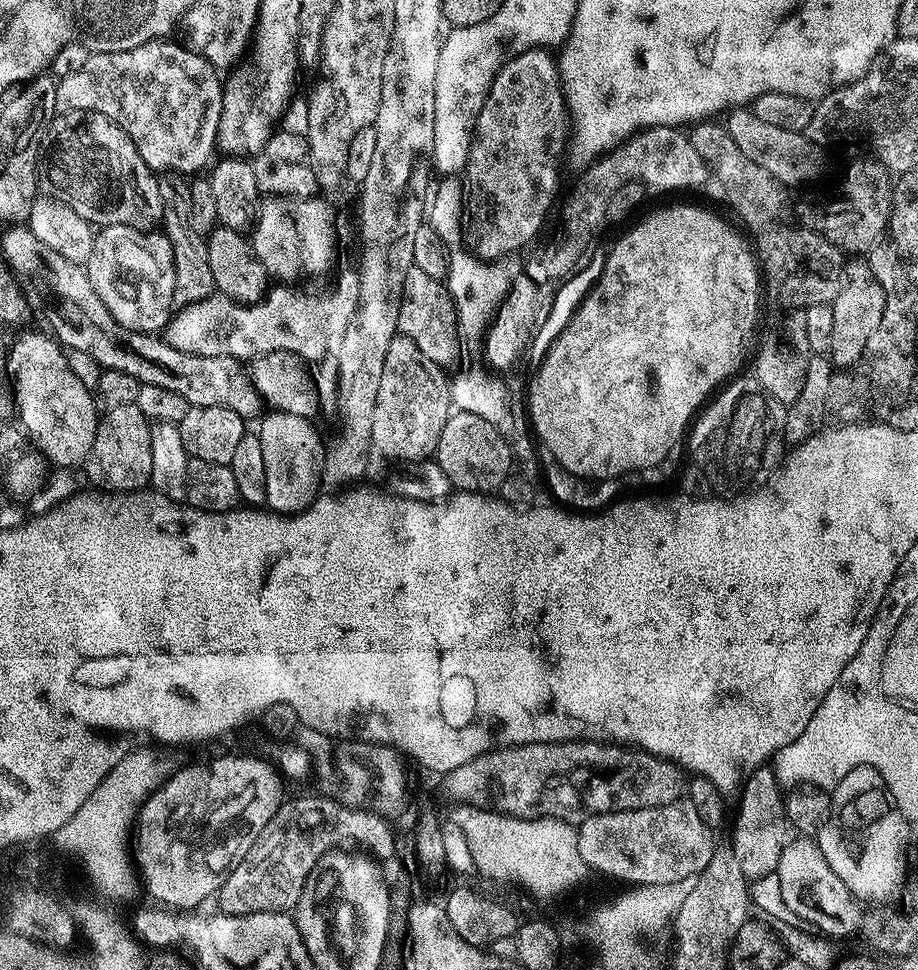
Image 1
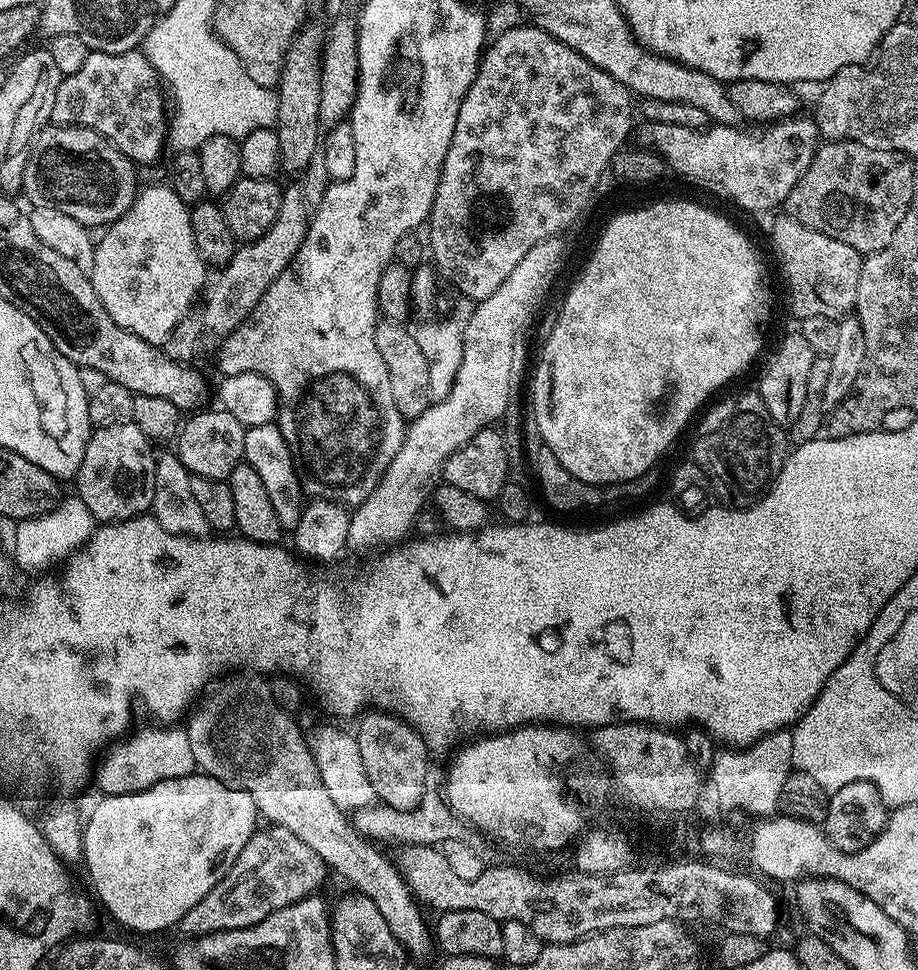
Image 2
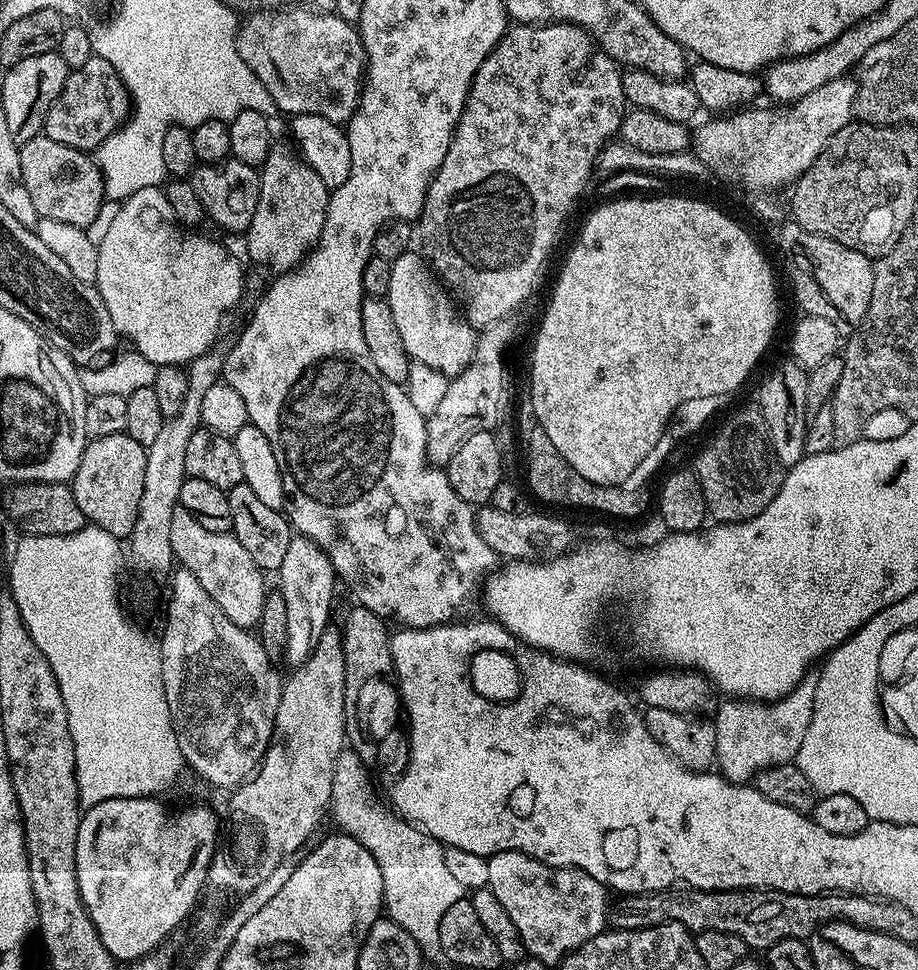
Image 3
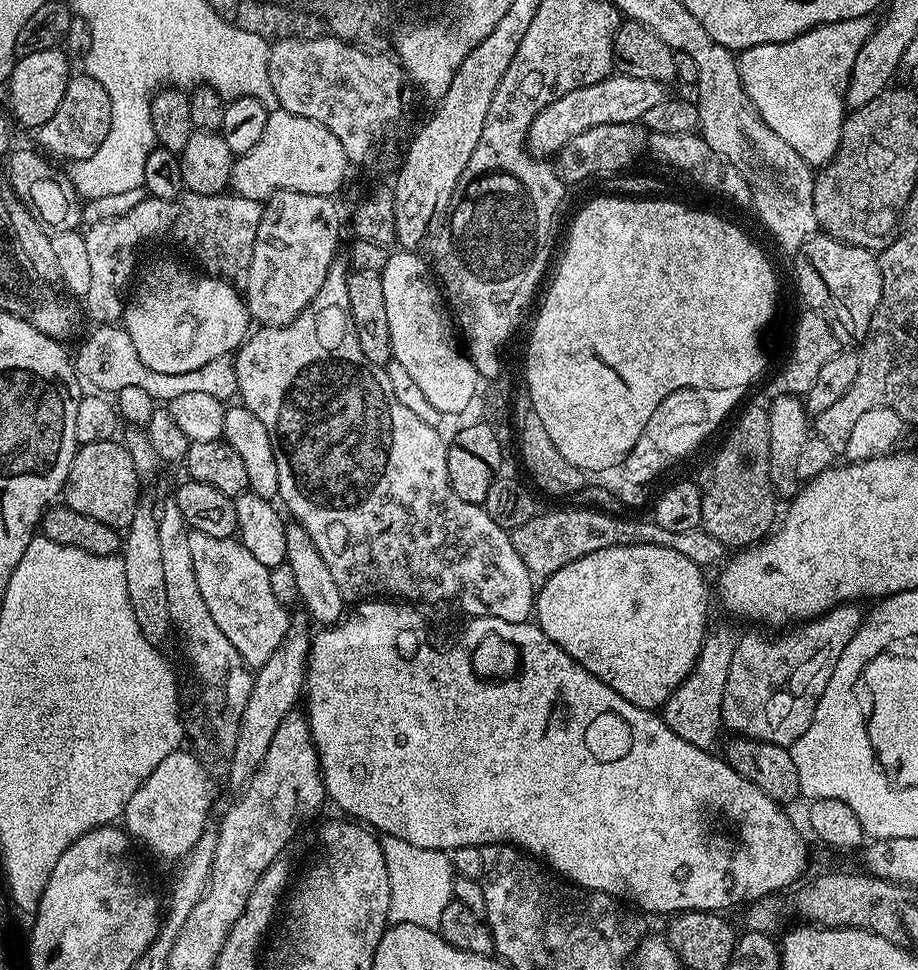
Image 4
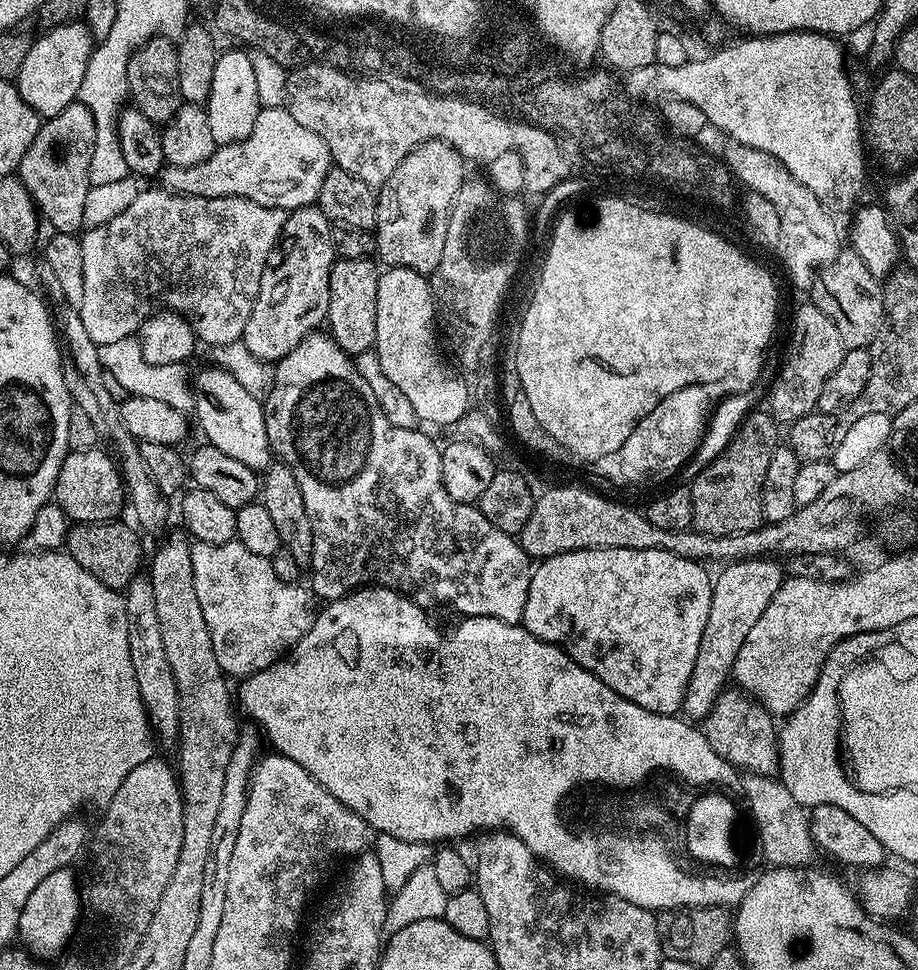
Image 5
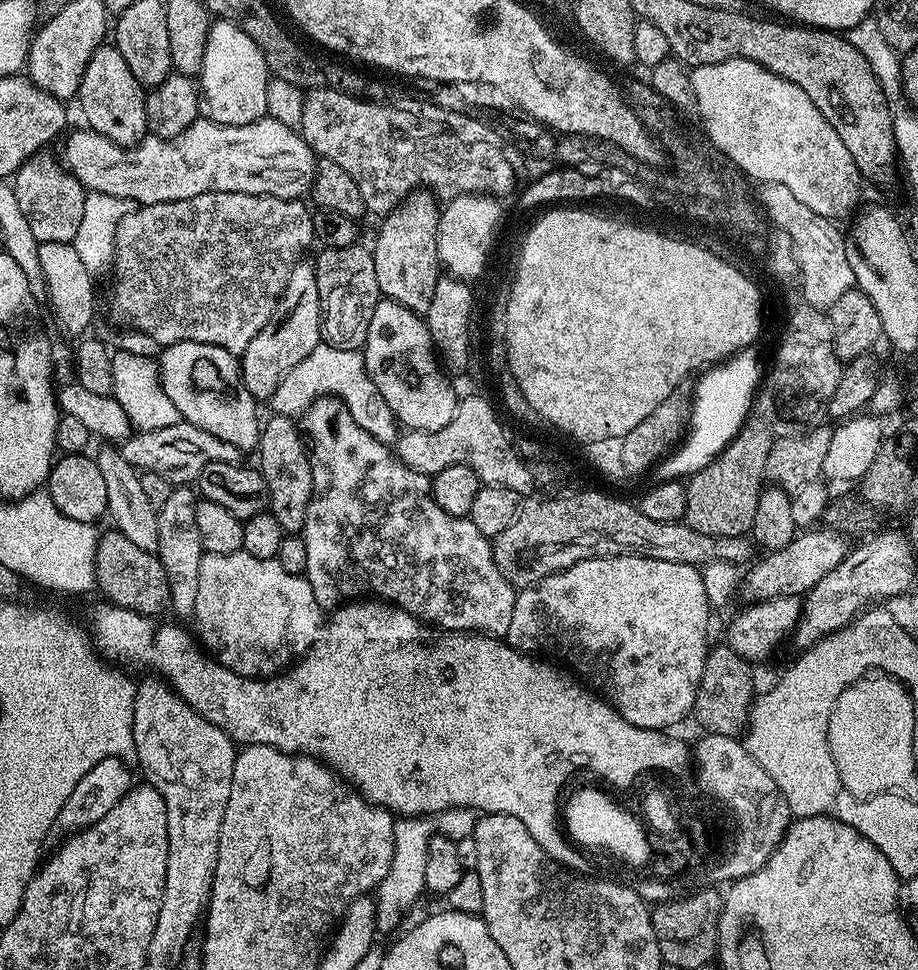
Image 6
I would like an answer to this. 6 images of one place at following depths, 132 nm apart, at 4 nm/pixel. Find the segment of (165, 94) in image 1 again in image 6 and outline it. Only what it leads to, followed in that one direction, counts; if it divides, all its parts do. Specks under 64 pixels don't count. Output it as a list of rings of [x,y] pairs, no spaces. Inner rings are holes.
[[[44,154],[27,160],[16,172],[11,181],[14,194],[18,194],[18,206],[26,214],[26,223],[38,238],[40,244],[46,242],[72,243],[74,234],[78,234],[78,225],[82,222],[82,210],[86,206],[88,192],[63,166],[51,164]]]

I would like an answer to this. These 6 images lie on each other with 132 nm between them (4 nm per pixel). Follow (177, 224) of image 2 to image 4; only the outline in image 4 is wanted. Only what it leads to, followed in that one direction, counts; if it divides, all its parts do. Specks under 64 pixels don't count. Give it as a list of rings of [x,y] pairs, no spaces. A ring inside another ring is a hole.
[[[176,260],[156,264],[145,270],[132,301],[123,305],[122,327],[130,334],[130,342],[134,342],[140,361],[150,366],[150,370],[158,370],[158,374],[186,374],[198,370],[206,366],[206,362],[214,362],[214,358],[235,353],[249,335],[250,317],[243,295],[221,277],[195,271],[183,268]]]

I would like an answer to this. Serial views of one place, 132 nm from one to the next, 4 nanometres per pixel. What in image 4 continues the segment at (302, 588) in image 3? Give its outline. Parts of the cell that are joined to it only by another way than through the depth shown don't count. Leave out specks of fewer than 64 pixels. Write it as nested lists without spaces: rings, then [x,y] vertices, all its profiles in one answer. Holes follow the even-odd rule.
[[[289,630],[282,638],[278,650],[274,650],[274,654],[270,654],[267,662],[255,669],[250,698],[242,714],[238,738],[236,744],[230,749],[232,761],[228,764],[228,780],[236,790],[243,789],[251,780],[262,758],[266,758],[266,750],[270,750],[274,730],[278,730],[278,726],[282,726],[282,718],[286,718],[297,707],[296,699],[299,696],[301,699],[306,688],[308,652],[311,648],[312,636],[309,633]]]

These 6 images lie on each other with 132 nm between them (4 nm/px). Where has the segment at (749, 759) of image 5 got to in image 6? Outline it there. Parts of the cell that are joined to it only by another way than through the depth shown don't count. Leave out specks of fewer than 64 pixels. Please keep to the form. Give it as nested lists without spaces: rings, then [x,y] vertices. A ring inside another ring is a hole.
[[[727,643],[709,647],[706,666],[702,670],[702,682],[698,686],[694,716],[700,719],[705,733],[739,737],[748,727],[748,714],[752,710],[752,668],[749,661],[729,648]]]

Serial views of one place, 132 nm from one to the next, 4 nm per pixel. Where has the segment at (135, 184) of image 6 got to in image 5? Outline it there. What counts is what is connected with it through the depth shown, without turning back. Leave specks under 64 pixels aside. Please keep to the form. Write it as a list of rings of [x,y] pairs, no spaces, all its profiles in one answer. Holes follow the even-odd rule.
[[[287,107],[261,108],[258,114],[258,122],[254,122],[254,130],[246,138],[242,138],[233,144],[219,145],[206,162],[198,162],[189,168],[165,167],[161,171],[158,180],[169,192],[176,192],[180,196],[197,196],[198,198],[222,198],[223,196],[237,196],[246,198],[250,202],[258,202],[262,206],[271,208],[306,208],[315,205],[320,198],[322,190],[322,178],[326,178],[328,169],[333,167],[332,155],[314,134],[314,130],[306,130],[294,114],[288,112]]]

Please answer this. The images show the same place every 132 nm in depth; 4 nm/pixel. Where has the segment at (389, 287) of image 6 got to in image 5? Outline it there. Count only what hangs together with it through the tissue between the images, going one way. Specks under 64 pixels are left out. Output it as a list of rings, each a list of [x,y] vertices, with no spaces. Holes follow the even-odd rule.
[[[428,140],[425,144],[419,144],[402,160],[398,170],[394,170],[390,178],[386,178],[384,185],[378,189],[376,198],[378,218],[374,229],[376,256],[384,259],[385,265],[430,274],[438,266],[438,262],[442,262],[442,250],[446,246],[446,230],[452,207],[458,190],[466,179],[464,168],[466,161],[449,144],[444,143],[443,140]]]

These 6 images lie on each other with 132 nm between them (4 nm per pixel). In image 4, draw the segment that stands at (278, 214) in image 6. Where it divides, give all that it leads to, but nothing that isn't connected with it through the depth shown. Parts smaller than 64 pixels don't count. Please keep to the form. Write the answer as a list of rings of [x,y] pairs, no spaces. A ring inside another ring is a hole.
[[[185,191],[174,200],[146,198],[126,214],[106,222],[87,225],[84,232],[90,265],[90,290],[82,297],[84,310],[93,325],[116,324],[122,316],[120,295],[136,266],[136,251],[151,240],[169,236],[181,244],[205,273],[236,282],[247,273],[254,254],[254,238],[258,238],[258,222],[262,222],[263,203],[235,194],[194,194]]]

